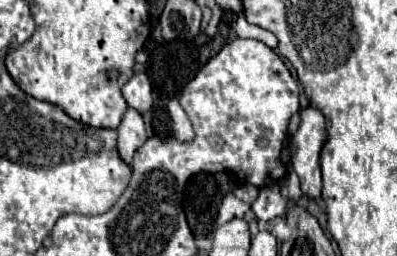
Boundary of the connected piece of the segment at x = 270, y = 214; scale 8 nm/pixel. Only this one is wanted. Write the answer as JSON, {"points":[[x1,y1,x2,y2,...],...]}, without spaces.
{"points":[[269,184,259,190,259,196,251,206,253,206,253,212,257,214,257,218,267,222,267,220,273,220,273,218,285,214,287,200,281,196,279,184]]}

